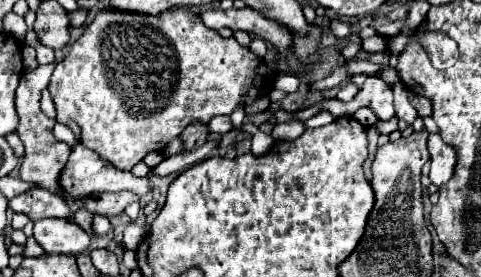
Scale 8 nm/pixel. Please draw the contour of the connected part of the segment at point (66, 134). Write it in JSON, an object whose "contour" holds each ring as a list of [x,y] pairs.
{"contour":[[[55,124],[55,128],[53,128],[53,132],[55,132],[55,136],[57,136],[57,140],[61,140],[61,142],[65,142],[65,144],[71,144],[71,146],[75,146],[77,144],[77,140],[75,140],[75,136],[73,136],[73,132],[71,132],[71,128],[69,126],[65,126],[65,124]]]}

